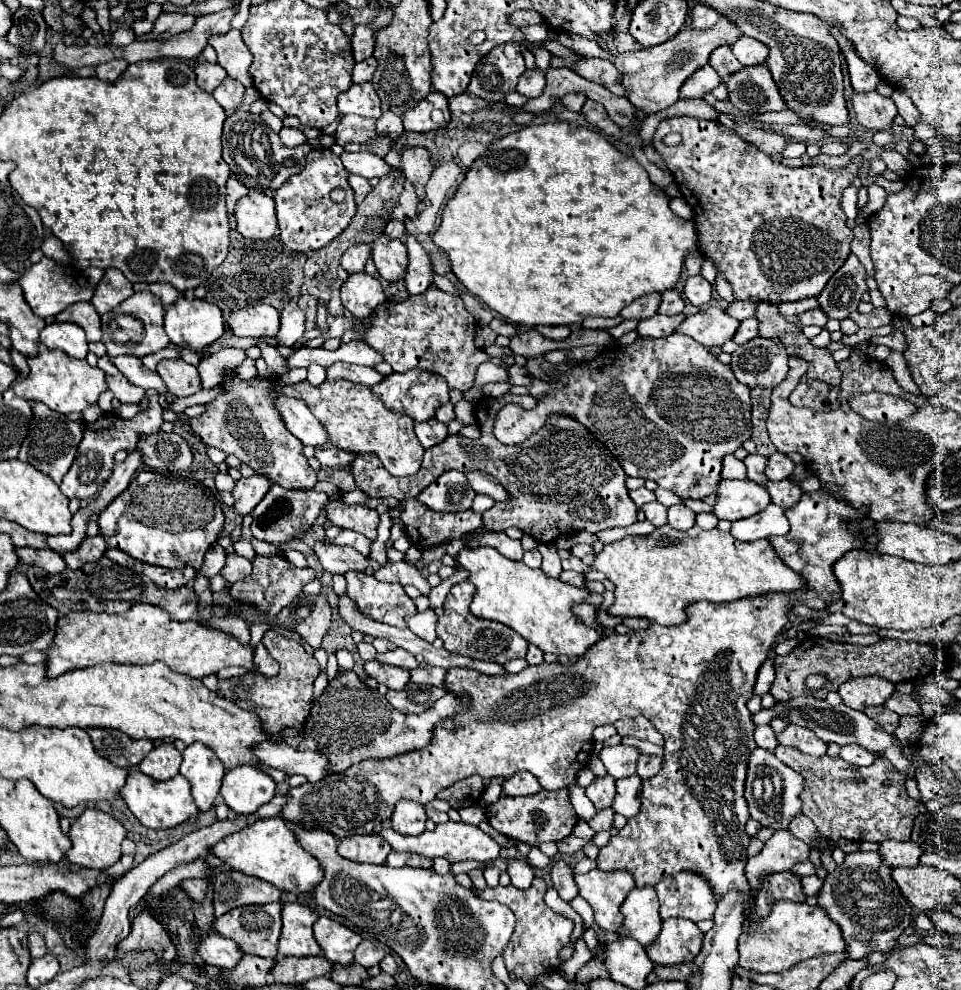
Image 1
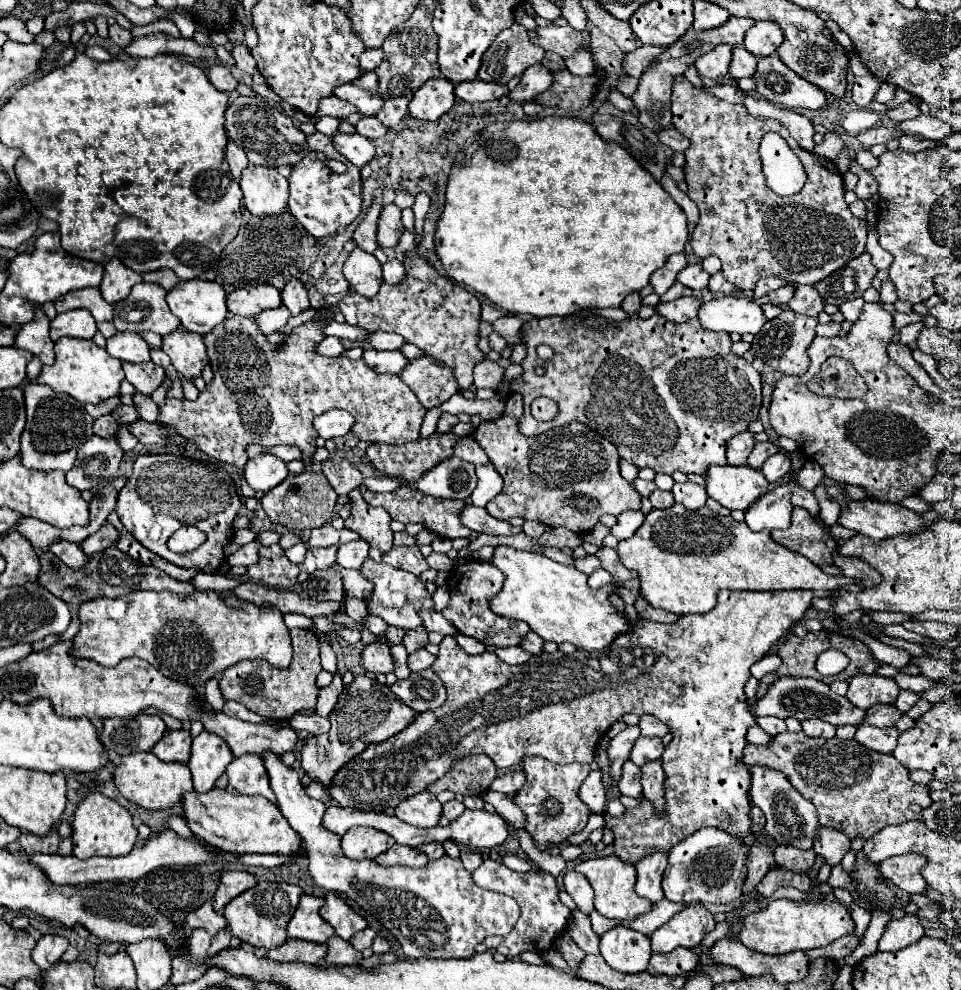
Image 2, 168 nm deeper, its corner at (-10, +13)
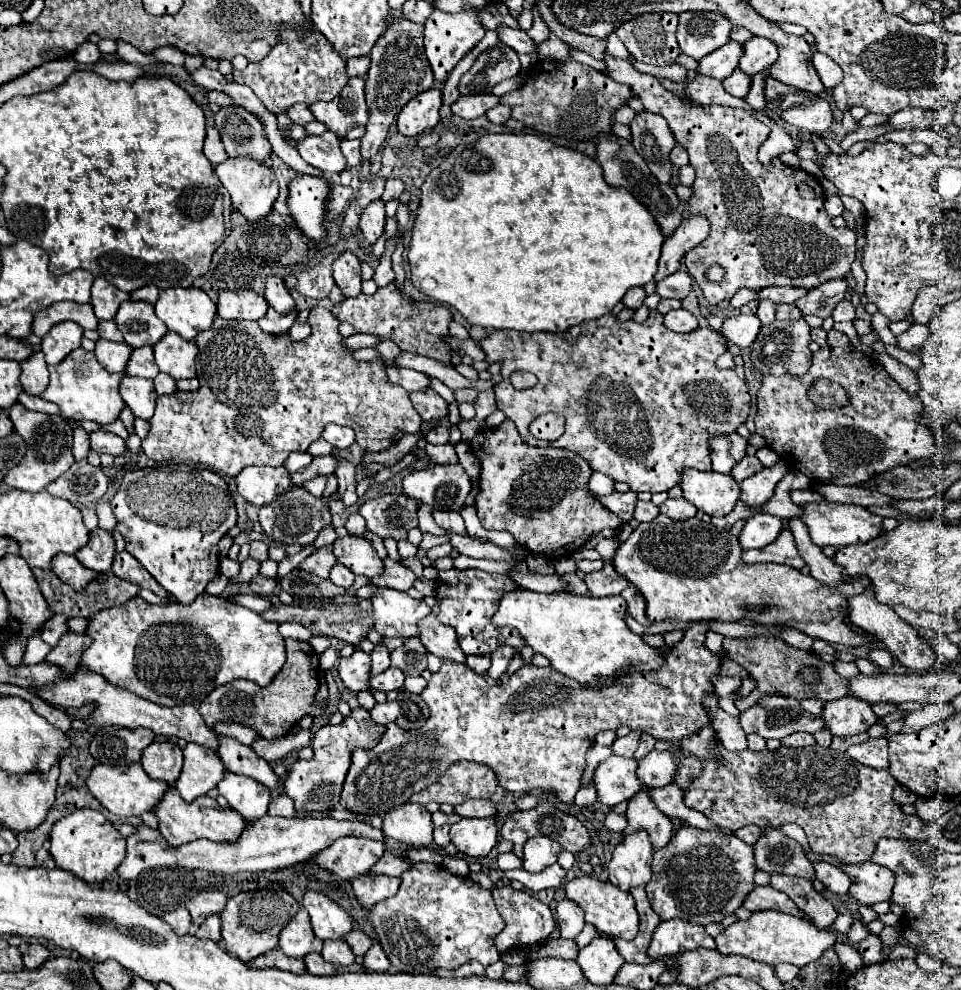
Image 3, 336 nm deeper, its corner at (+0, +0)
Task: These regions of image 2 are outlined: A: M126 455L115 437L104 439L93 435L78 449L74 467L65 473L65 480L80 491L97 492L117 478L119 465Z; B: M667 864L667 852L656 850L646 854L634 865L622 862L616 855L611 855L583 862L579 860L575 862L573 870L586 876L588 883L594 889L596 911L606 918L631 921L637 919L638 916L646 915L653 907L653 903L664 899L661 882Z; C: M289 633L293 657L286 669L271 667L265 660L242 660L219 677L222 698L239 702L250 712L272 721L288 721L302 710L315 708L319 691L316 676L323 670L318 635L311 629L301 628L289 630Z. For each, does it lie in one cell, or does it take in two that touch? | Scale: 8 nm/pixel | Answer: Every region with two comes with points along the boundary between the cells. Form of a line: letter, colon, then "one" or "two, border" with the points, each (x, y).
A: one
B: two, border (633, 865), (635, 869), (634, 890), (652, 903)
C: one

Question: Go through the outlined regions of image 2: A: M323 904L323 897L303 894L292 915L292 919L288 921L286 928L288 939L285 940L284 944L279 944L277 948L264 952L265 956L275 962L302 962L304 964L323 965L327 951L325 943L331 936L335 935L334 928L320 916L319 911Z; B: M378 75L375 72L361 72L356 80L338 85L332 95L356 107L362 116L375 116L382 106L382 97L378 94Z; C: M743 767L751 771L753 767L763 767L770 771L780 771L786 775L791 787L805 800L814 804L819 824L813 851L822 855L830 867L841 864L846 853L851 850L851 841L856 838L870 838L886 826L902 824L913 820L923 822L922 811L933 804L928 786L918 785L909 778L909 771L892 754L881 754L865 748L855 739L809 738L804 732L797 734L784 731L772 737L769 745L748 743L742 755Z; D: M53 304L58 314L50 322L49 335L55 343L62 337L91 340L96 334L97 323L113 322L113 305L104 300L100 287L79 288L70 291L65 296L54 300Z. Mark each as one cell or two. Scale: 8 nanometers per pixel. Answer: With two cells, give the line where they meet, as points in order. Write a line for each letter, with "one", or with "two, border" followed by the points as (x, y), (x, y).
A: two, border (288, 938), (294, 937), (315, 943), (324, 943)
B: one
C: two, border (821, 827), (833, 827), (851, 840)
D: two, border (58, 313), (67, 309), (84, 308), (90, 312), (96, 323)

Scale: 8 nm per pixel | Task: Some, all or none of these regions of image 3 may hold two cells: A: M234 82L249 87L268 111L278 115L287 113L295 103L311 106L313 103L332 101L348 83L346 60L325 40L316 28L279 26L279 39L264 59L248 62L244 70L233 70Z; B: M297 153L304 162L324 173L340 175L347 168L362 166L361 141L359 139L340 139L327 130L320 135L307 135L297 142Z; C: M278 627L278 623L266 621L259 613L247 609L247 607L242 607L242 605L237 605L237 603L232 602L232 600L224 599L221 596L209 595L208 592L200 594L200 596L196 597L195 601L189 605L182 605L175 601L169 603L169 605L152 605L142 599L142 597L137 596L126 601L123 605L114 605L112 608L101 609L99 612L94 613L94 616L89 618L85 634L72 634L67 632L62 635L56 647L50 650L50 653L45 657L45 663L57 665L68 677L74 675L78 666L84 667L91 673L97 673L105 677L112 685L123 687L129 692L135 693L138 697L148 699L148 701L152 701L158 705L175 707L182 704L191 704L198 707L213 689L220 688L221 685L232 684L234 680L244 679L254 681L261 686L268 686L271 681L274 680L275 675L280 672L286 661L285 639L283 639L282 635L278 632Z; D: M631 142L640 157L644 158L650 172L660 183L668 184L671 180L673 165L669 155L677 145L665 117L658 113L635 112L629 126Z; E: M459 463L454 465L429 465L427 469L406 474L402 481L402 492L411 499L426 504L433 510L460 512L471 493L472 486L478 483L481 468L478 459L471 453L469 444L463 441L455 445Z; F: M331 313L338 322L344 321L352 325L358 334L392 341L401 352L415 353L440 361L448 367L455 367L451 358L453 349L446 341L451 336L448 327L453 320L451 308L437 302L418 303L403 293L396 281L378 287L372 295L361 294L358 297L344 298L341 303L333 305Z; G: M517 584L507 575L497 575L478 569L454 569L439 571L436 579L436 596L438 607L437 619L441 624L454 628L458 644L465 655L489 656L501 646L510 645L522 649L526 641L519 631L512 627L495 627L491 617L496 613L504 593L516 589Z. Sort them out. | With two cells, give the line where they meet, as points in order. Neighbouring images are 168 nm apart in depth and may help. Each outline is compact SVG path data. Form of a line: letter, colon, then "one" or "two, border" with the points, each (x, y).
A: one
B: two, border (341, 140), (340, 151), (347, 167)
C: two, border (84, 635), (90, 638), (90, 643), (81, 654), (79, 665)
D: one
E: two, border (459, 463), (467, 474), (473, 484)
F: one
G: one

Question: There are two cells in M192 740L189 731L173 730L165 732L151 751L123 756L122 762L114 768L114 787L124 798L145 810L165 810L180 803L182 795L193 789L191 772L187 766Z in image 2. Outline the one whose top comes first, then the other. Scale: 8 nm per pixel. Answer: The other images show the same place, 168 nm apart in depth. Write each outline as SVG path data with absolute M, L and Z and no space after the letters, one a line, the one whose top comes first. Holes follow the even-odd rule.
M179 729L173 730L173 732L165 732L151 751L162 762L187 764L191 756L192 740L192 736L187 730Z
M152 751L137 752L122 757L122 762L116 765L113 775L114 787L120 794L150 811L165 810L180 803L185 792L192 791L191 772L187 764L179 762L162 762Z

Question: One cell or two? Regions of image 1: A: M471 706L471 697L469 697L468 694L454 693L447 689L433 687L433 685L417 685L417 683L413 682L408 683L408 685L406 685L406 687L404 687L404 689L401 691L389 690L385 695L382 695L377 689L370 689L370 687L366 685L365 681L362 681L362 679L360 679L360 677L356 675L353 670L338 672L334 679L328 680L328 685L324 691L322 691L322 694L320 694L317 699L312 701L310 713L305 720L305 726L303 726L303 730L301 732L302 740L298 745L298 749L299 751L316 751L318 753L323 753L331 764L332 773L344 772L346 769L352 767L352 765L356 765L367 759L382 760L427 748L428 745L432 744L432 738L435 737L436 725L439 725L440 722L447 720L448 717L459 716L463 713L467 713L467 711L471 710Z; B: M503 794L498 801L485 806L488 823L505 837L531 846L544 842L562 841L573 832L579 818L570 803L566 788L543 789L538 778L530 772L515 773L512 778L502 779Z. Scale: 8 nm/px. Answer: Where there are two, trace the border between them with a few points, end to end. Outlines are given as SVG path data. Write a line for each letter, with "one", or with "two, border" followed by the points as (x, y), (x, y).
A: two, border (446, 689), (426, 710), (417, 713), (397, 710), (385, 695)
B: two, border (542, 789), (525, 795), (504, 793)

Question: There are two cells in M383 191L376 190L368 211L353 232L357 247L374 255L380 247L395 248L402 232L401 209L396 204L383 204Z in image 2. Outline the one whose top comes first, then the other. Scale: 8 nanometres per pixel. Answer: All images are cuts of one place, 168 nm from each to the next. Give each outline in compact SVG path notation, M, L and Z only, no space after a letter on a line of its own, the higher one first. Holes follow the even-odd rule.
M381 189L376 190L368 211L353 232L353 238L356 240L357 247L373 255L374 251L378 249L377 228L378 217L383 206L382 193Z
M383 204L378 217L378 247L395 248L403 231L405 229L401 222L401 209L396 204Z

